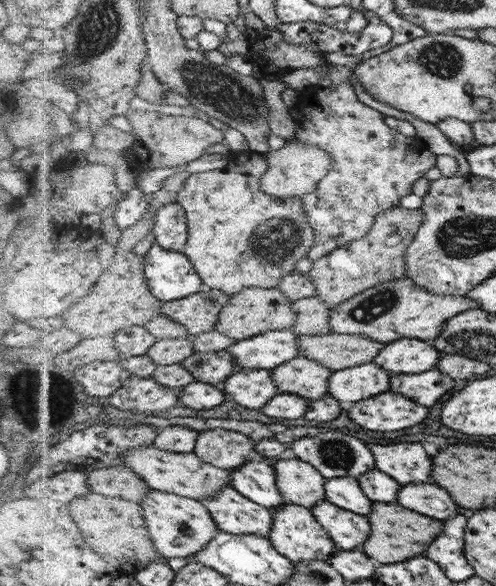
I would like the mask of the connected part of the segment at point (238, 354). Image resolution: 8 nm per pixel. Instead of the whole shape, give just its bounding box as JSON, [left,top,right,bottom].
[228,329,302,372]

